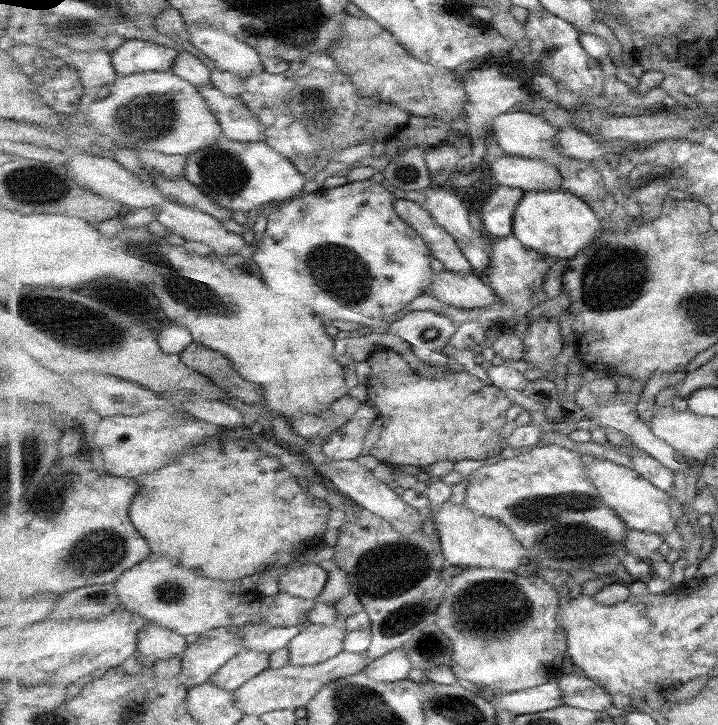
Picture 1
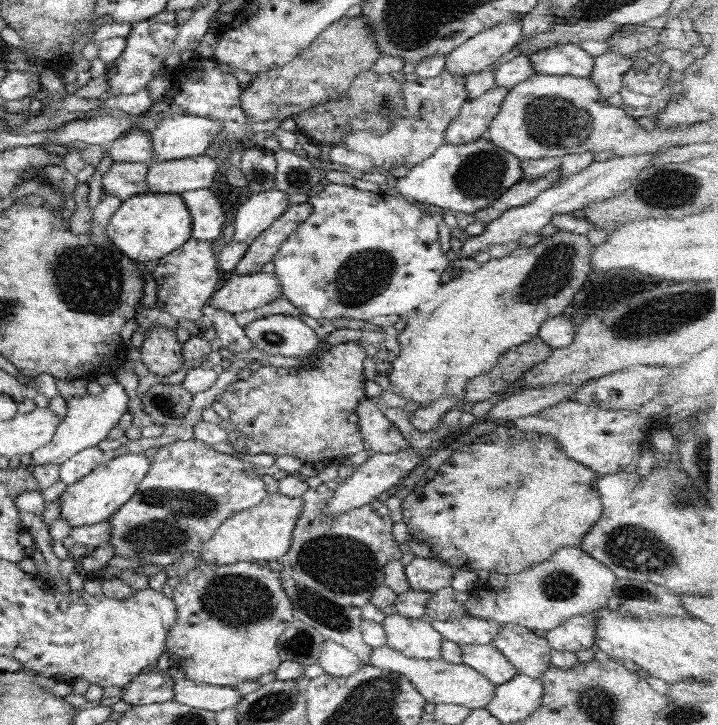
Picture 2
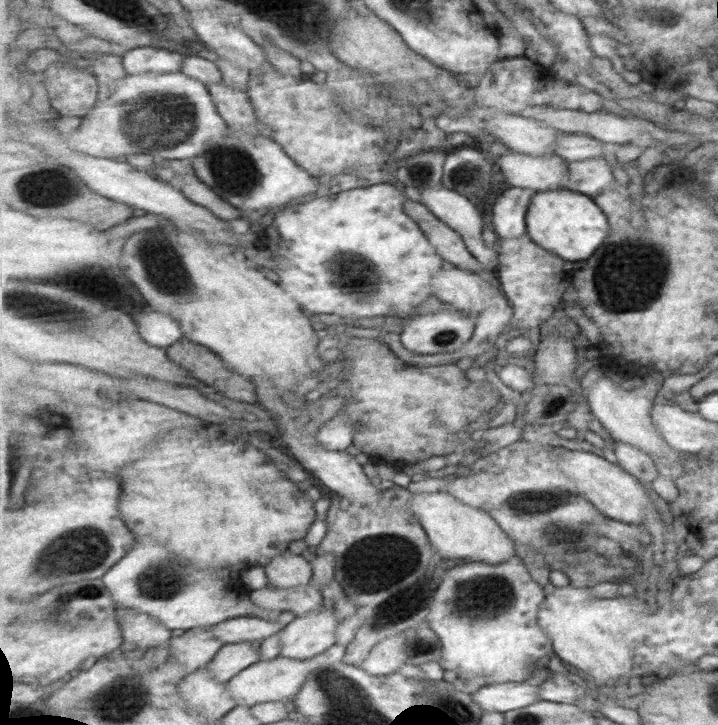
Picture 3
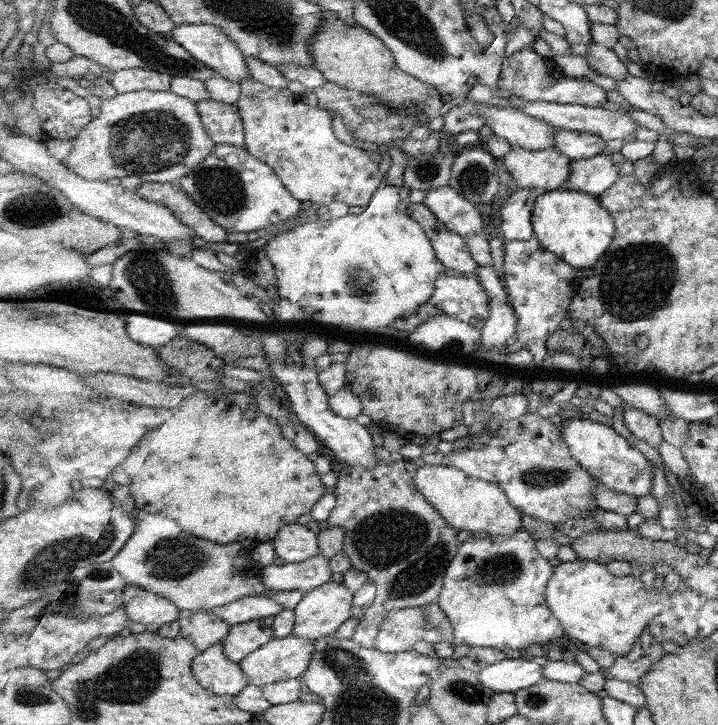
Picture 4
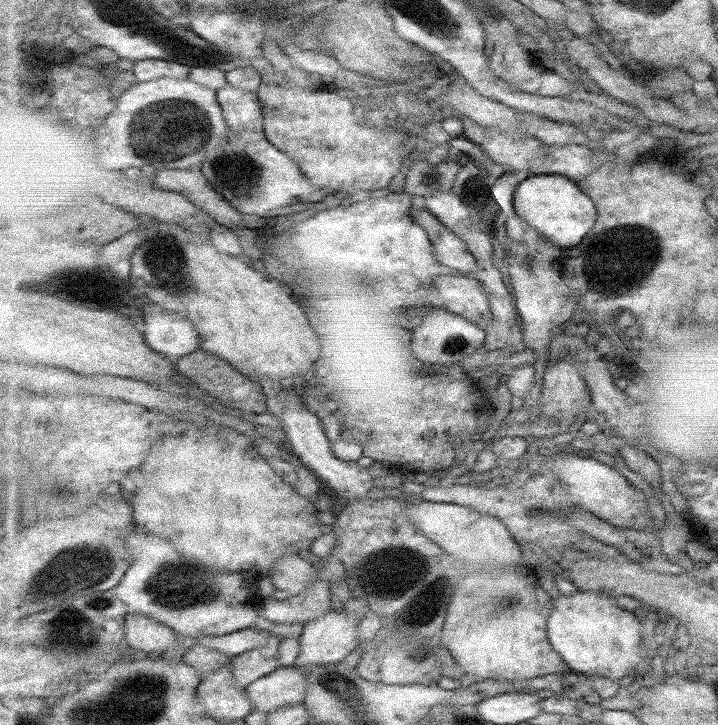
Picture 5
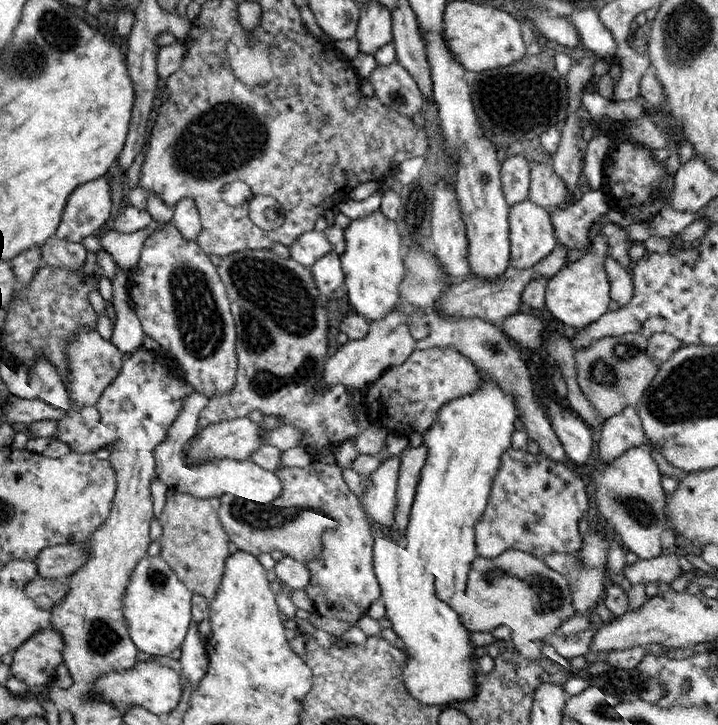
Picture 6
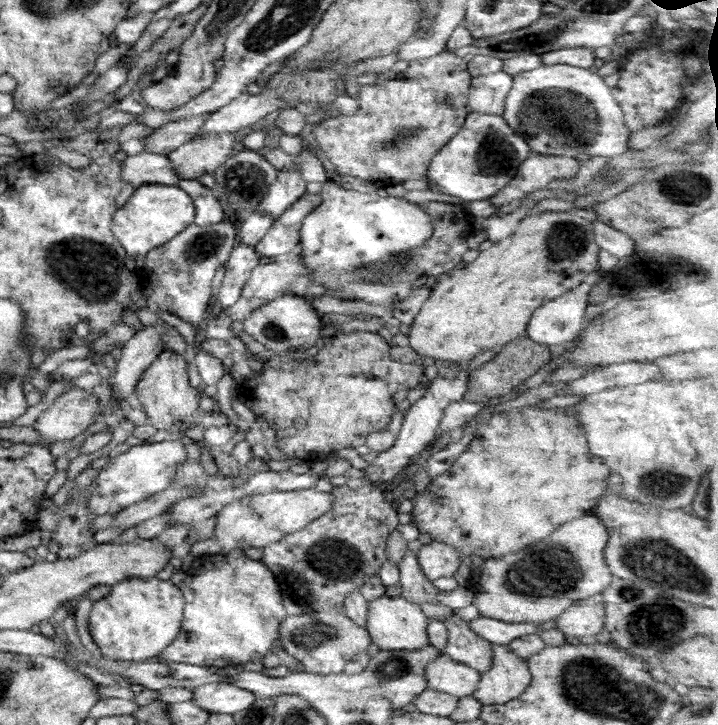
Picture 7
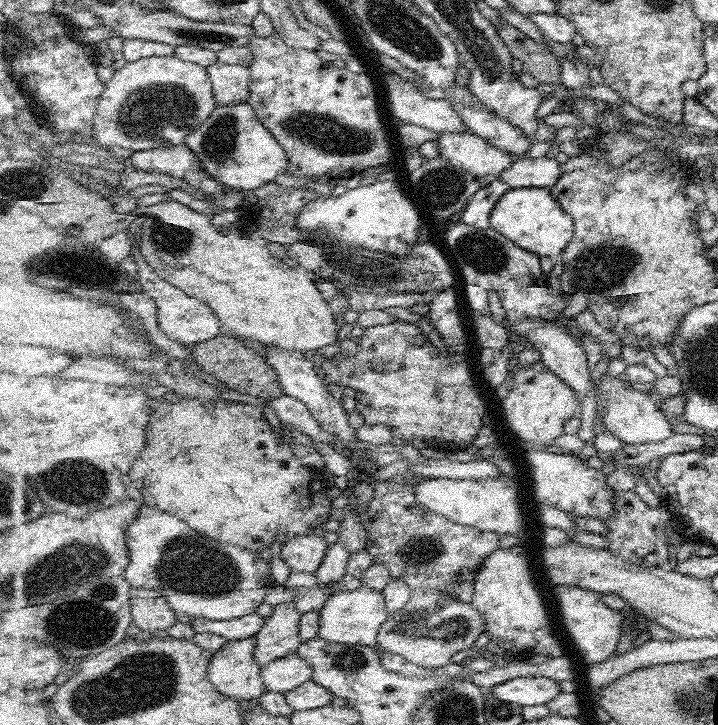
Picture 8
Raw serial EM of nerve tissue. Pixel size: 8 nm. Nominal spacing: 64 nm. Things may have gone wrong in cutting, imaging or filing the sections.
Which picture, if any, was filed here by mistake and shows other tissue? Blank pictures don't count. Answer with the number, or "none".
6

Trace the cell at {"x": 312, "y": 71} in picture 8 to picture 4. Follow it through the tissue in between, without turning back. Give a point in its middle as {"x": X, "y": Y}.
{"x": 299, "y": 142}

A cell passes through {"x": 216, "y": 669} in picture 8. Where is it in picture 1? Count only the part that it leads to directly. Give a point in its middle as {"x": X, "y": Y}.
{"x": 216, "y": 710}

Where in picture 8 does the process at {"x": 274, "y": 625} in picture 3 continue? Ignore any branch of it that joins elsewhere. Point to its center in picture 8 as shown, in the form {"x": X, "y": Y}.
{"x": 248, "y": 627}

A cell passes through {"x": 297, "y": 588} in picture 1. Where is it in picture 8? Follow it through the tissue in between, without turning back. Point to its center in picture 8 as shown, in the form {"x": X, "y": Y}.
{"x": 305, "y": 553}

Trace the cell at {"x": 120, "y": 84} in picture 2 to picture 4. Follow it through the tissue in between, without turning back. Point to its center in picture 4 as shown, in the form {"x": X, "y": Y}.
{"x": 579, "y": 30}

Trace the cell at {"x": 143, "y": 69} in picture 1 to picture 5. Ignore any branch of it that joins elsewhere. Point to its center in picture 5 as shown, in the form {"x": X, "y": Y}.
{"x": 149, "y": 69}

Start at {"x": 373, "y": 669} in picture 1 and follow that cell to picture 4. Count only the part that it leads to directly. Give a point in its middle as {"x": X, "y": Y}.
{"x": 403, "y": 629}

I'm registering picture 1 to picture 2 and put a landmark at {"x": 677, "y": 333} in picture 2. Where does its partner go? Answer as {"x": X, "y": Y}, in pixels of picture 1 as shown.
{"x": 54, "y": 338}

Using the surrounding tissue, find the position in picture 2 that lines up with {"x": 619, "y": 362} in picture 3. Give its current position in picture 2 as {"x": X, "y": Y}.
{"x": 98, "y": 362}

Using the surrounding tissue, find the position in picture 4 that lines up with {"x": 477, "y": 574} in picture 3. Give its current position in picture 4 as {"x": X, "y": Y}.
{"x": 486, "y": 550}

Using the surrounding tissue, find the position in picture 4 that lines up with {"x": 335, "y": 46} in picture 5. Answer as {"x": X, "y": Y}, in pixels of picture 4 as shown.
{"x": 315, "y": 55}

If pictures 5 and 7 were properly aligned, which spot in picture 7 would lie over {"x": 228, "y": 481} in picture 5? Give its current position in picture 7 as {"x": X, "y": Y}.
{"x": 500, "y": 470}

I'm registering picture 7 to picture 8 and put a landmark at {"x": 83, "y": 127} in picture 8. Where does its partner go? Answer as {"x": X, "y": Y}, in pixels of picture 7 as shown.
{"x": 629, "y": 131}

